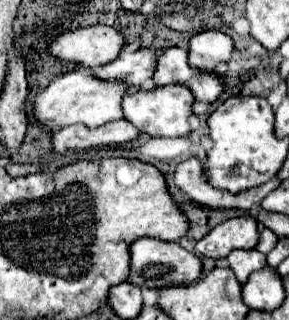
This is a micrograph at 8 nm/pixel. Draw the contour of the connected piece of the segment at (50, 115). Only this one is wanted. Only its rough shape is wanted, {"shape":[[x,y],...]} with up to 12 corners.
{"shape":[[91,68],[57,76],[33,100],[49,130],[123,118],[123,82]]}

